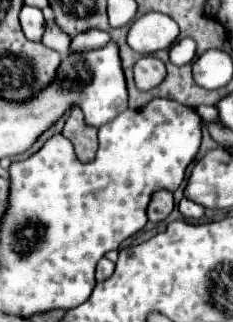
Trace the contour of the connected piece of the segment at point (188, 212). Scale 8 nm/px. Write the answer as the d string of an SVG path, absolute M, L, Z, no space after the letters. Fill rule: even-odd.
M182 199L180 201L180 211L182 211L182 215L186 215L186 217L194 217L194 219L200 219L204 213L206 213L206 209L202 207L202 205L198 205L198 203L192 203L190 199Z

